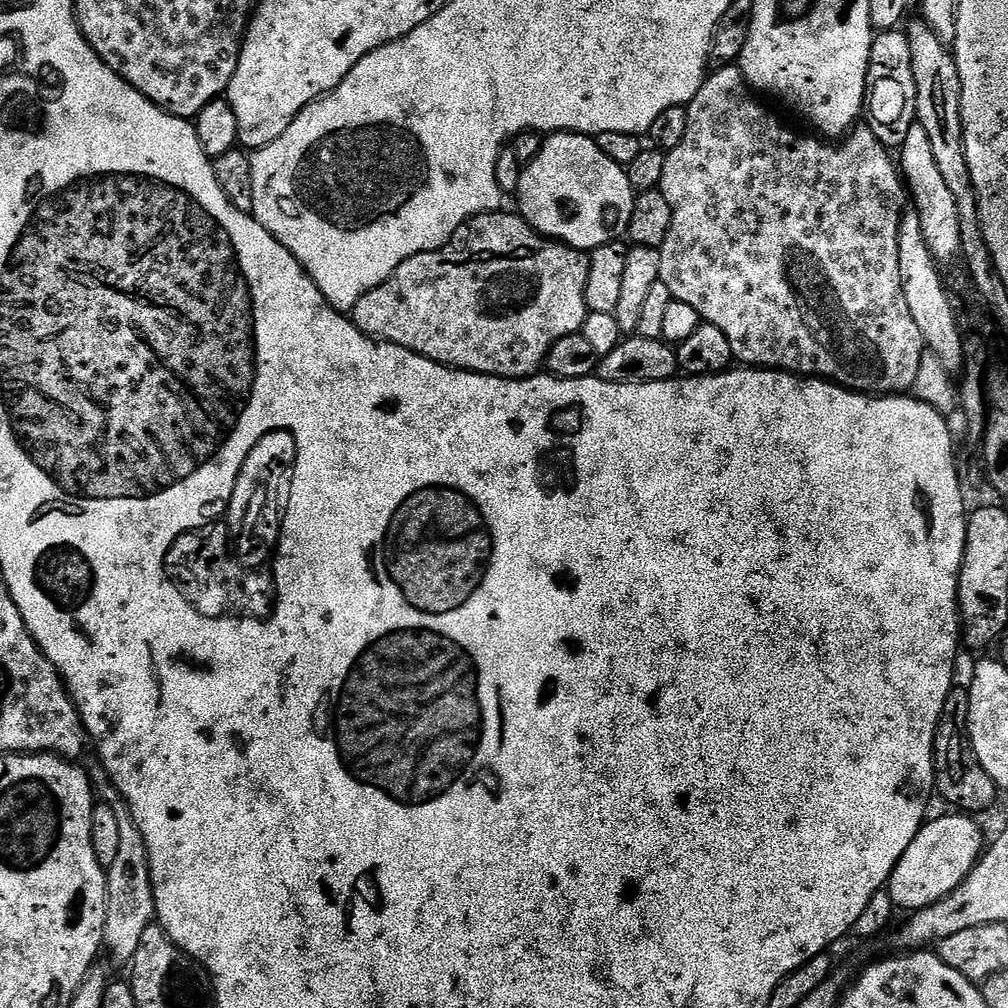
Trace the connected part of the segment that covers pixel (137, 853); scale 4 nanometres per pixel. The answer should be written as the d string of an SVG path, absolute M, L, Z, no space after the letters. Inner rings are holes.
M101 779L98 788L104 791L103 803L109 804L118 814L118 830L120 831L120 848L114 863L106 869L108 885L106 894L106 922L104 923L103 947L118 963L127 965L138 954L138 941L146 926L156 920L156 903L152 889L152 875L150 874L150 858L146 850L146 838L142 838L142 830L138 830L138 822L130 814L130 806L122 798L117 788L112 786L112 781Z

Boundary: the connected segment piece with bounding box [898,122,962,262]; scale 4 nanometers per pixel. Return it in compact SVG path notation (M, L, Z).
M918 122L910 126L910 134L906 134L906 142L898 149L898 167L910 197L911 207L918 214L918 222L922 222L922 235L926 238L926 246L936 255L937 261L952 260L961 255L960 238L958 236L958 206L954 203L954 194L950 194L950 186L946 186L934 154L930 147L930 137Z

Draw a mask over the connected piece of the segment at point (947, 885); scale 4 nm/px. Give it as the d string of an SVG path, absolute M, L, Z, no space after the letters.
M952 814L956 816L940 816L937 820L929 819L918 830L914 842L902 854L902 858L896 864L892 871L892 877L888 879L886 890L892 895L892 901L895 902L897 909L915 910L925 908L942 898L946 898L962 883L970 874L970 870L976 865L986 848L986 839L980 833L980 828L975 824L973 817L968 814Z

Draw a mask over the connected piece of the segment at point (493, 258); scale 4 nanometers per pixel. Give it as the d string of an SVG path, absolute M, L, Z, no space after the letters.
M501 210L499 212L483 212L480 216L473 216L467 224L464 224L459 228L455 234L452 235L450 243L442 248L435 248L433 252L423 252L418 254L414 258L410 258L406 262L402 262L402 266L398 266L398 270L394 270L394 274L388 281L384 284L379 284L374 290L370 290L366 294L362 294L362 298L358 298L356 305L352 307L350 313L350 319L353 324L355 324L358 330L362 330L362 334L366 334L372 340L384 340L387 344L397 344L402 346L406 350L410 350L414 354L422 354L426 358L430 358L434 362L439 364L444 364L448 368L461 368L464 372L477 372L483 376L501 376L507 380L522 380L526 376L537 375L545 367L550 350L556 342L567 336L575 336L577 333L583 329L584 320L588 316L589 311L586 306L586 276L588 274L588 256L585 255L581 249L572 248L569 244L561 244L559 240L549 240L548 237L540 235L540 233L535 232L534 229L529 226L524 217L517 214L515 211L507 212L507 210Z

